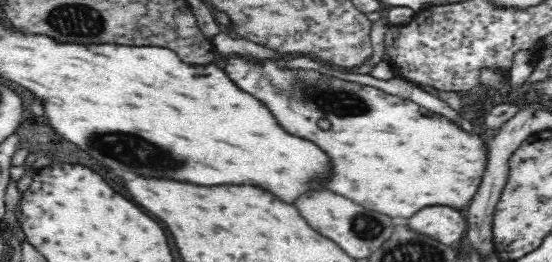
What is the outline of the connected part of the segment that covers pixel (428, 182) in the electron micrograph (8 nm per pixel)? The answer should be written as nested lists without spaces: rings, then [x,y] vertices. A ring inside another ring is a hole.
[[[229,56],[224,71],[242,91],[266,103],[284,131],[320,145],[332,163],[332,177],[328,179],[326,189],[344,195],[366,209],[374,209],[390,218],[404,219],[428,205],[450,205],[454,209],[464,209],[482,183],[489,158],[486,143],[479,135],[466,133],[445,116],[428,111],[410,99],[384,93],[370,85],[322,75],[320,71],[312,69],[280,67],[272,60],[252,62],[246,58]],[[320,119],[328,119],[332,127],[328,131],[318,129],[316,121]]]

